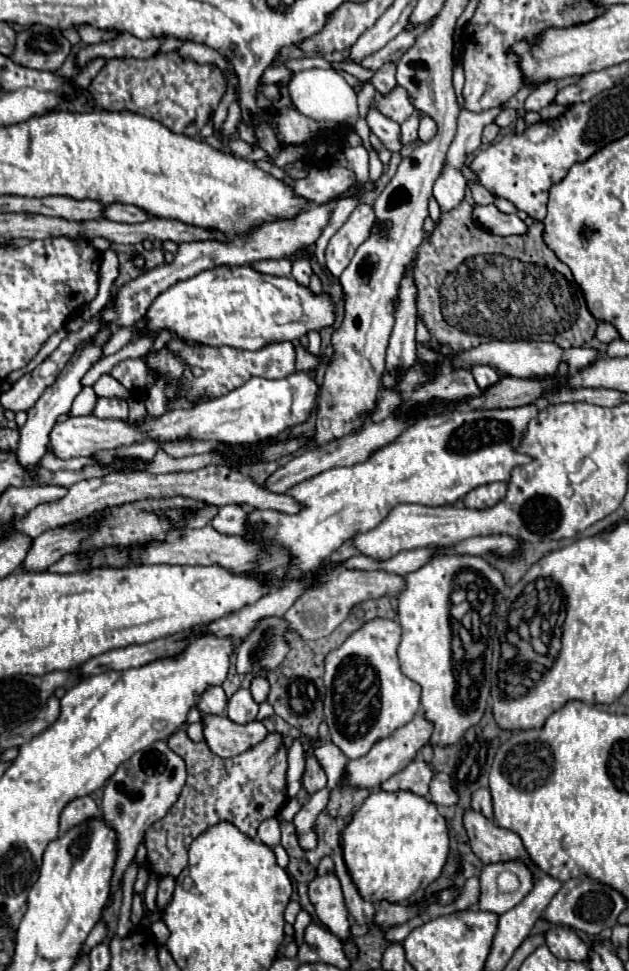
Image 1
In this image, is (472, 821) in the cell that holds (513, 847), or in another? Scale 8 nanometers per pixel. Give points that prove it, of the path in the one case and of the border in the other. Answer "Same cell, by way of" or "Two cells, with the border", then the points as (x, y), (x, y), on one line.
Same cell, by way of (503, 838)

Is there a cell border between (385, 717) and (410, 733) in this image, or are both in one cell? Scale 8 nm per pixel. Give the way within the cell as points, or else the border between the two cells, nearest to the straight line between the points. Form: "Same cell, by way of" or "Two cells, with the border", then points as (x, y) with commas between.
Two cells, with the border (349, 760), (356, 760), (368, 754), (377, 740), (391, 736), (395, 730), (408, 724), (413, 719), (413, 716), (422, 709)

